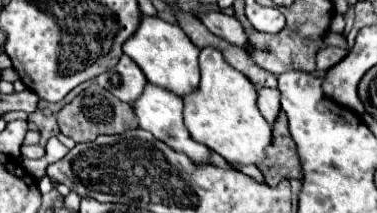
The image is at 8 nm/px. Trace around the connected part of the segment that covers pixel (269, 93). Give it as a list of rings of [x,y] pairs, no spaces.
[[[259,88],[257,106],[259,106],[261,114],[267,118],[269,124],[273,124],[277,120],[279,112],[281,112],[279,98],[281,98],[281,92],[277,88]]]

